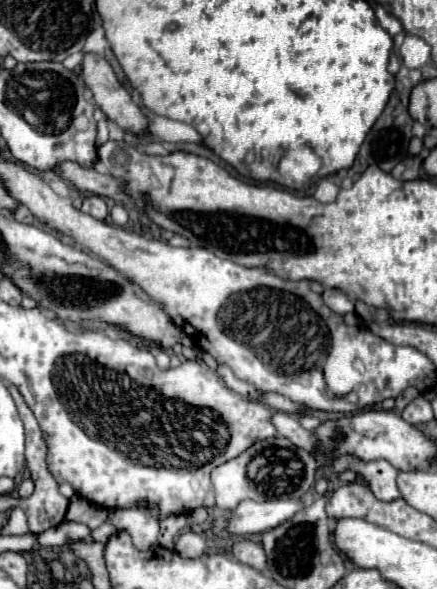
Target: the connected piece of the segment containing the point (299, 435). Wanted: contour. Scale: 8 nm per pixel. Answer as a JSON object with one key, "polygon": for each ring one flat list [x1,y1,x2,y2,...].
{"polygon":[[273,411,271,415,271,423,275,425,277,433,285,439,289,439,291,443,295,443,297,447,303,447,305,451,311,451,311,431,305,431,297,419,293,419,293,415,285,413,285,411]]}

